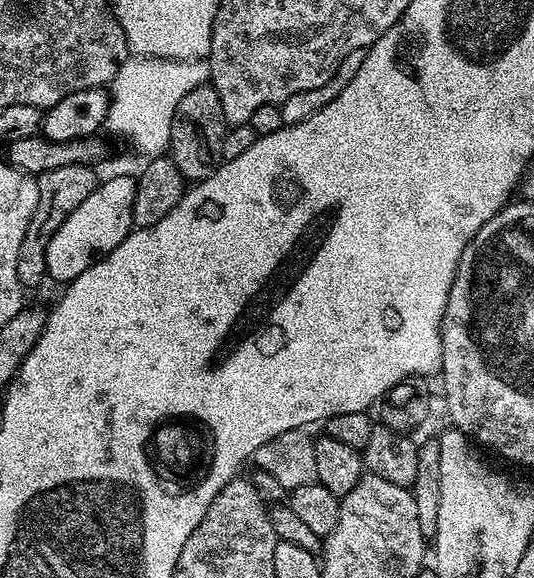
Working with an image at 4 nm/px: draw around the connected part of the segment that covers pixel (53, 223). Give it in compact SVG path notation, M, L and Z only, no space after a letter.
M65 164L56 166L56 170L48 170L40 174L38 182L38 205L34 216L28 222L28 230L24 234L24 242L20 246L20 258L18 259L18 277L23 289L30 290L37 286L41 280L47 279L46 274L46 251L48 242L52 242L52 236L56 230L60 230L60 224L92 190L96 190L100 183L100 176L94 173L95 169L89 164Z

